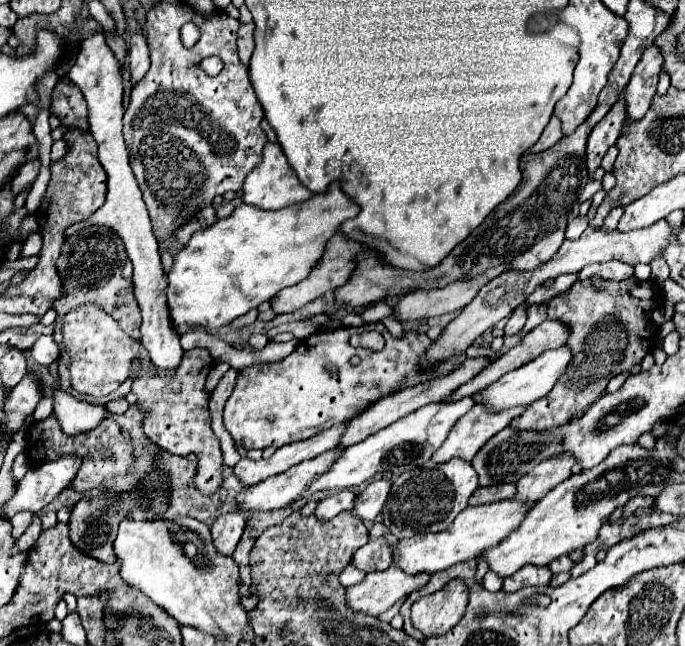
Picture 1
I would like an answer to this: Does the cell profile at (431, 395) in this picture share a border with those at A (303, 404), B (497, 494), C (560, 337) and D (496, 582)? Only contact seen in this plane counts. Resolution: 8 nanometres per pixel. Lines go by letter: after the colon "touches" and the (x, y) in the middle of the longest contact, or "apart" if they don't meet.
A: touches (409, 386)
B: apart
C: touches (467, 381)
D: apart

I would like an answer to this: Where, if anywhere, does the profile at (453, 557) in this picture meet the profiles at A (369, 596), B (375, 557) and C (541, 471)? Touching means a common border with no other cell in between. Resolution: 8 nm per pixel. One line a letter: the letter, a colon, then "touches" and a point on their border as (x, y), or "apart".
A: touches (409, 573)
B: touches (391, 552)
C: touches (523, 500)

